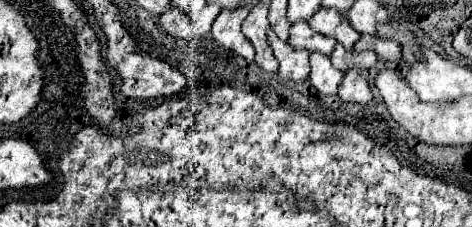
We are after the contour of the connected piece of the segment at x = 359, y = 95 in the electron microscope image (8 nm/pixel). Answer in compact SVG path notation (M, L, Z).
M350 70L344 74L344 80L338 86L338 96L344 102L360 102L366 104L372 100L372 92L368 86L368 72L366 70Z

